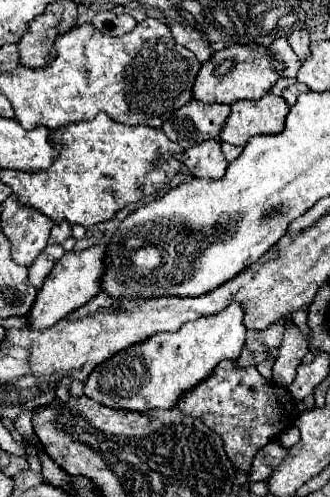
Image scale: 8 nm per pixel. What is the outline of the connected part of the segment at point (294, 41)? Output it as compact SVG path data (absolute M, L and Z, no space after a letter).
M294 31L288 35L288 43L292 51L298 55L298 59L306 59L310 55L310 37L308 31Z

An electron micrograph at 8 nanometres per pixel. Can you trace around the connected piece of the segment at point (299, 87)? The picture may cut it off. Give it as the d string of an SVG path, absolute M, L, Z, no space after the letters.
M294 83L294 85L290 85L290 87L286 87L286 89L282 91L282 97L286 99L288 105L294 105L294 103L296 103L296 97L298 97L300 93L306 93L306 91L308 91L308 89L306 89L304 83Z

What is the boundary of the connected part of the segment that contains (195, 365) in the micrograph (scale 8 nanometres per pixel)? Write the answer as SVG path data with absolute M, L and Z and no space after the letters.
M232 303L222 313L184 323L176 333L156 333L148 341L128 347L100 363L86 379L86 397L122 411L172 409L196 385L206 381L224 359L238 359L244 347L244 311Z

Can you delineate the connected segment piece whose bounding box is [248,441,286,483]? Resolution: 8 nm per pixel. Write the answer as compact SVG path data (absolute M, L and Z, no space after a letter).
M272 441L270 445L266 445L264 449L260 449L252 461L252 473L248 475L248 481L262 481L266 475L270 475L284 459L286 449L280 447L278 441Z

